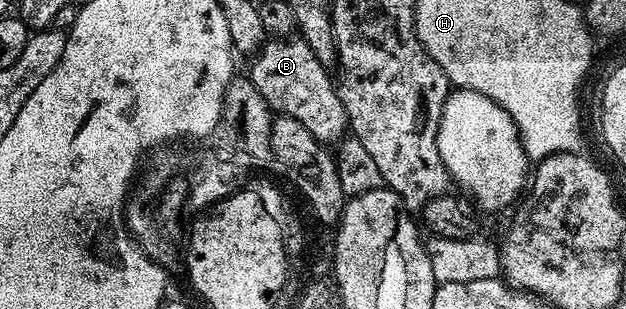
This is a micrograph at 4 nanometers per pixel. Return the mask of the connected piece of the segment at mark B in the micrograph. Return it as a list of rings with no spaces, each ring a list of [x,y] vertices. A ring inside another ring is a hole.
[[[268,39],[250,64],[249,75],[253,86],[261,90],[265,102],[278,115],[301,122],[301,126],[324,146],[334,145],[344,139],[349,125],[336,81],[327,73],[330,72],[328,65],[319,61],[317,54],[313,54],[303,39]]]

